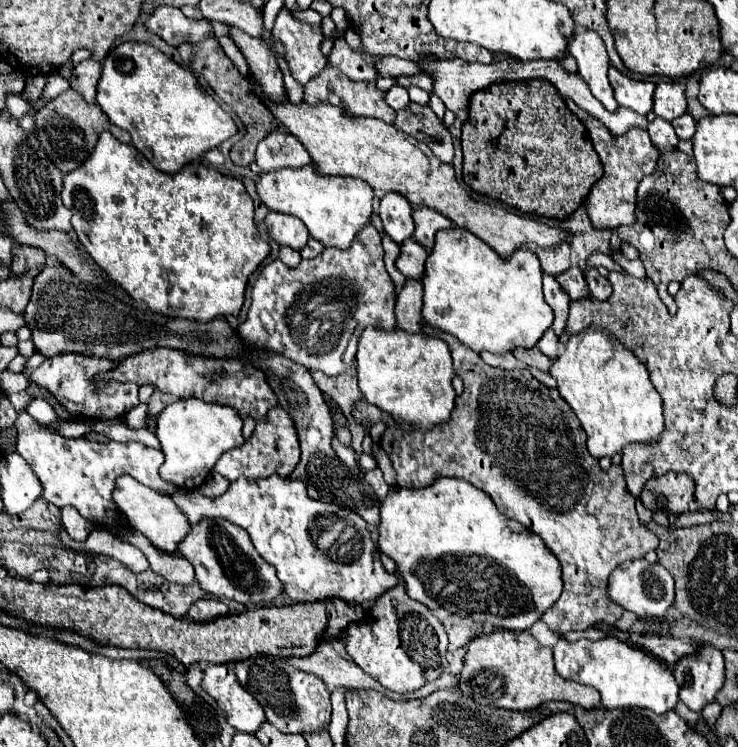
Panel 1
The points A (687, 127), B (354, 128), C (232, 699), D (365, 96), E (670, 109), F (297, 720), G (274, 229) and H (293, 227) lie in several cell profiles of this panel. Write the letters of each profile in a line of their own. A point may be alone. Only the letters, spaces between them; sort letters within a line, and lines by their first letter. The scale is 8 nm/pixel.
A
B
C
D
E
F
G H

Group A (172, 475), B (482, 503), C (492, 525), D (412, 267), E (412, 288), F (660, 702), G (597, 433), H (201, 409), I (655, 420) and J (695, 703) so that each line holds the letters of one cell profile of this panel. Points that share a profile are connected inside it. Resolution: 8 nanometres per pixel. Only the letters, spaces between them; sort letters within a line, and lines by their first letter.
A H
B C
D
E
F
G I
J

